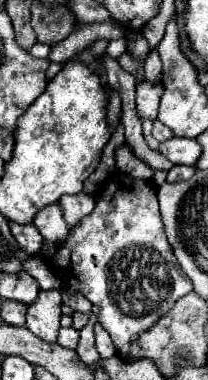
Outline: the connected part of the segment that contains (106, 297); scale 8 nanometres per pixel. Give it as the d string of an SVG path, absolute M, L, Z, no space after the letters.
M116 172L116 176L110 176L104 182L96 196L94 210L84 216L62 242L54 244L44 240L42 254L44 262L50 268L54 262L54 270L62 280L64 288L72 288L84 294L92 302L92 306L98 306L98 322L104 326L104 330L108 330L118 350L118 356L126 362L130 362L128 352L132 338L138 338L142 332L150 330L176 304L176 300L192 292L192 282L188 280L188 276L184 276L184 270L180 268L164 236L164 226L156 200L156 186L150 180L132 178L126 172Z

